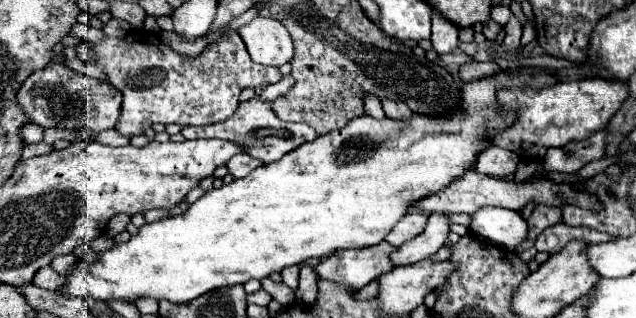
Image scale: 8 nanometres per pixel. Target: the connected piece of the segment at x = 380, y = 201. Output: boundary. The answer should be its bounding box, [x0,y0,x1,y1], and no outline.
[61,68,559,302]

